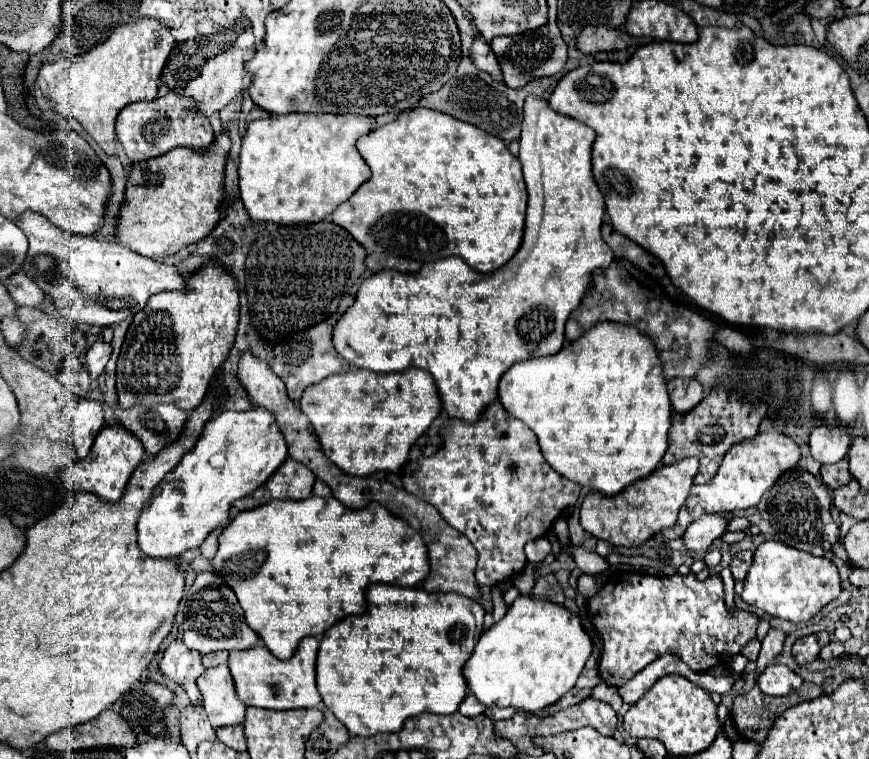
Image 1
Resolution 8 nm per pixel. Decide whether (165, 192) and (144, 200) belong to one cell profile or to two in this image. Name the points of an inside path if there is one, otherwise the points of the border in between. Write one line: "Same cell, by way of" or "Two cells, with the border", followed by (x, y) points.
Same cell, by way of (155, 198)

